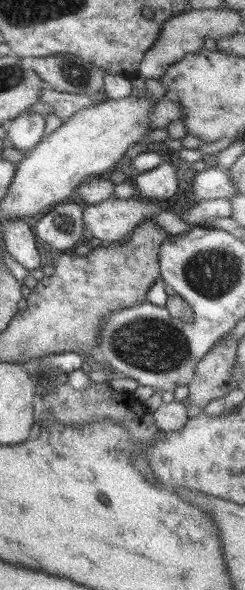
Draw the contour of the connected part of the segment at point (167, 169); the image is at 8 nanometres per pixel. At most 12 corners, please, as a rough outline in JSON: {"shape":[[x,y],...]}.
{"shape":[[161,162],[134,179],[135,196],[165,201],[178,189],[176,169]]}

